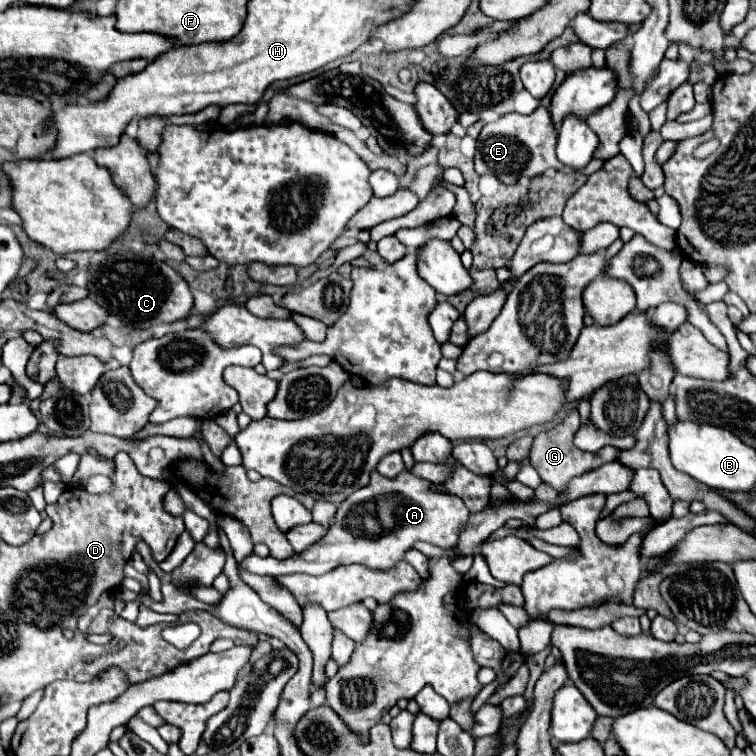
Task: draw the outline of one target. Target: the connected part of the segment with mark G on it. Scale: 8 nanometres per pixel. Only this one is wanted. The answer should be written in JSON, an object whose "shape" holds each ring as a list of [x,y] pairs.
{"shape":[[[572,408],[558,426],[554,426],[552,430],[548,430],[544,434],[538,434],[534,438],[534,444],[532,444],[532,450],[530,450],[528,460],[536,468],[536,472],[540,474],[540,478],[544,482],[552,484],[552,488],[556,492],[564,492],[564,488],[566,488],[568,480],[572,480],[572,476],[580,476],[584,472],[590,472],[594,468],[600,468],[606,462],[616,460],[616,452],[618,450],[612,448],[612,446],[604,446],[602,450],[598,450],[594,454],[592,452],[582,452],[580,448],[576,448],[572,440],[574,440],[574,434],[578,432],[578,428],[580,428],[580,414],[578,414],[576,408]]]}

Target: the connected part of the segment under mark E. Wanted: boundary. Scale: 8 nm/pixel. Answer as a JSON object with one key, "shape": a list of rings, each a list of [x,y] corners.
{"shape":[[[538,106],[532,114],[522,116],[516,112],[504,114],[500,120],[486,124],[478,136],[478,146],[476,146],[476,172],[482,174],[492,174],[504,184],[514,184],[518,178],[534,178],[544,174],[544,170],[554,168],[554,170],[564,170],[564,164],[556,158],[556,128],[552,124],[552,116],[544,106]]]}

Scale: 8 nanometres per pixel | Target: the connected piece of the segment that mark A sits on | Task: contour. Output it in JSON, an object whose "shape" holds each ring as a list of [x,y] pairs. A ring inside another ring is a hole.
{"shape":[[[404,470],[394,478],[386,478],[380,472],[370,474],[368,486],[352,492],[336,512],[334,524],[328,528],[326,536],[300,554],[286,560],[260,558],[256,554],[248,556],[240,566],[254,574],[312,574],[320,576],[330,572],[340,564],[364,564],[376,570],[388,570],[392,564],[404,558],[406,550],[414,542],[424,540],[440,548],[452,548],[458,542],[460,528],[468,520],[468,508],[454,494],[438,494],[430,488],[430,482]]]}

